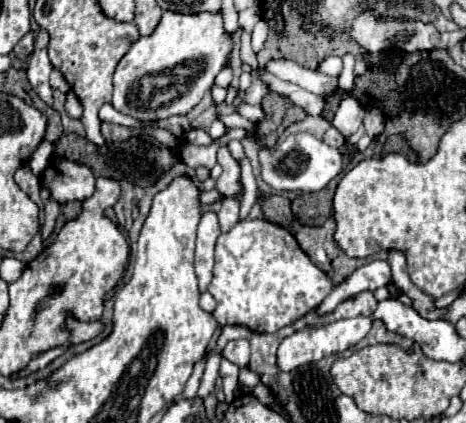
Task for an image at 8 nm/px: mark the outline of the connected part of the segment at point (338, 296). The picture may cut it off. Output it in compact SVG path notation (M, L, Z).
M373 260L367 262L365 266L357 268L345 282L341 282L339 286L333 288L333 292L321 302L321 306L317 308L319 314L327 314L333 312L343 300L363 292L363 290L377 290L381 286L387 286L391 282L391 274L389 274L389 264L385 260Z

